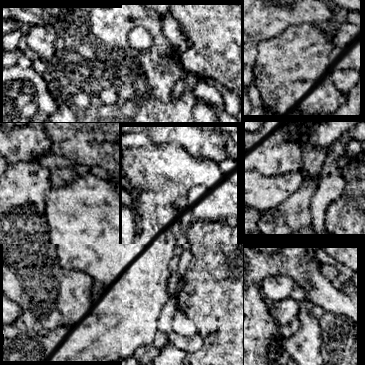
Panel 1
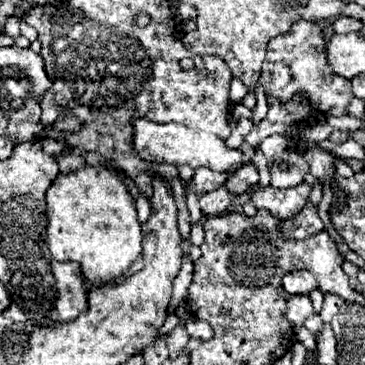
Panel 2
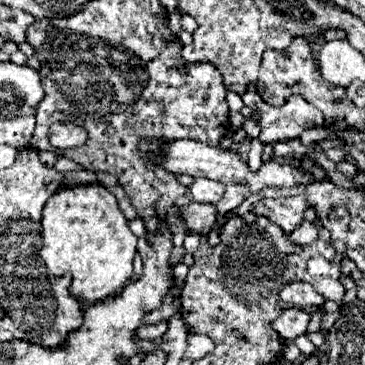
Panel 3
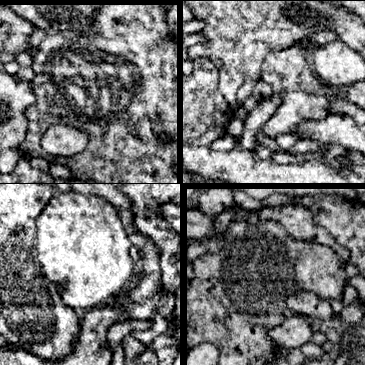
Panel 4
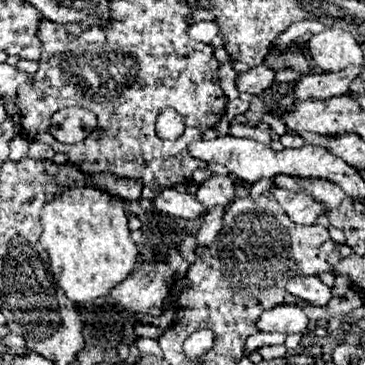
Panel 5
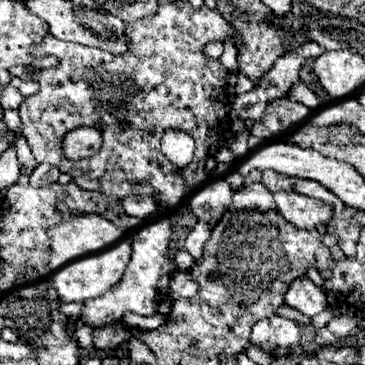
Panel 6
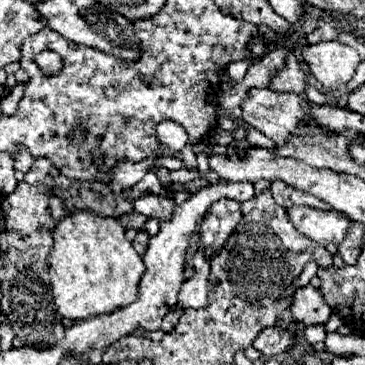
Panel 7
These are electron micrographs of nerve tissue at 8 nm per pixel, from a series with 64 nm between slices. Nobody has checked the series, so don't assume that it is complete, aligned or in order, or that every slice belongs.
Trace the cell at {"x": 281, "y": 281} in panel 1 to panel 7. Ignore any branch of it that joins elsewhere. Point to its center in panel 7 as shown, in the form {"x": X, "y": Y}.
{"x": 309, "y": 308}

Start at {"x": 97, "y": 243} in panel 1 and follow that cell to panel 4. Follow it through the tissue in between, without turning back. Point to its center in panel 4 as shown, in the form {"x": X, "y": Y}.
{"x": 82, "y": 242}

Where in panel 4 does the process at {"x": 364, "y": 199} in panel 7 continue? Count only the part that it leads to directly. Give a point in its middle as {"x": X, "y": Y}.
{"x": 240, "y": 166}

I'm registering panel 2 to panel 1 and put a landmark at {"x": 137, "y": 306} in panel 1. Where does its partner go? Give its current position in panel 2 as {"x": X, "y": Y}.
{"x": 147, "y": 302}

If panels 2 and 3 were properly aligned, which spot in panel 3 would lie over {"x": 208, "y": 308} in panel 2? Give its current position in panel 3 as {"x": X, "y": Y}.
{"x": 205, "y": 318}

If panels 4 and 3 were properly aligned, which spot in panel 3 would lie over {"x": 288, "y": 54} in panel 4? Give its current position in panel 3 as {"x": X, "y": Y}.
{"x": 288, "y": 54}

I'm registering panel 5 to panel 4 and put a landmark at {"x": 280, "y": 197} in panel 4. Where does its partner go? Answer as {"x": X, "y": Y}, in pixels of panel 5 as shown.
{"x": 276, "y": 179}

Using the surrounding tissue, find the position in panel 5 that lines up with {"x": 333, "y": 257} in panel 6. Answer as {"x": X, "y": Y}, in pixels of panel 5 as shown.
{"x": 339, "y": 254}

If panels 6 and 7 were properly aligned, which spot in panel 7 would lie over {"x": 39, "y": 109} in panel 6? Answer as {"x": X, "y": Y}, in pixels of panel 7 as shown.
{"x": 34, "y": 100}

